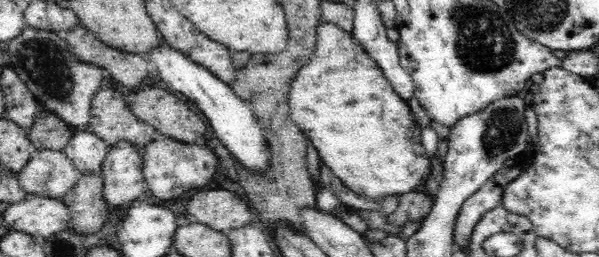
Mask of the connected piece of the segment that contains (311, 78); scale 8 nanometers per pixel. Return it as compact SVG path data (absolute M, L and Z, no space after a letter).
M320 17L320 20L317 21L317 42L314 51L308 63L298 70L294 81L291 83L288 107L292 121L304 132L305 138L312 142L312 145L318 150L321 161L339 178L339 180L343 181L346 187L349 187L351 191L358 193L358 195L370 197L377 203L380 203L380 201L389 195L400 197L400 195L410 193L410 191L416 192L416 189L418 189L417 185L420 185L422 180L426 181L428 175L430 175L432 161L428 160L426 156L426 149L422 146L421 141L422 129L418 125L418 122L416 122L416 118L409 104L394 91L394 88L385 78L383 71L378 67L375 60L367 54L367 51L364 51L364 48L359 44L355 36L348 35L348 33L342 31L337 25L324 21L323 17Z

